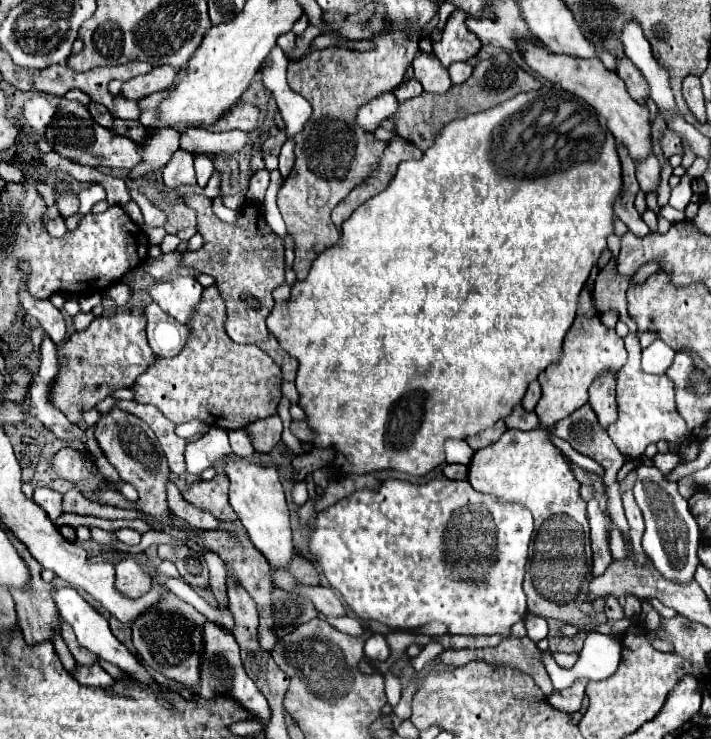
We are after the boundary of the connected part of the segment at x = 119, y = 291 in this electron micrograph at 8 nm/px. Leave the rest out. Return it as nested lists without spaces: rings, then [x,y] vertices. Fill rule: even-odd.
[[[118,281],[118,283],[114,283],[112,287],[108,287],[108,289],[104,291],[104,295],[110,295],[110,299],[112,299],[118,307],[122,307],[122,305],[126,305],[128,299],[130,299],[130,289],[128,289],[126,283]]]

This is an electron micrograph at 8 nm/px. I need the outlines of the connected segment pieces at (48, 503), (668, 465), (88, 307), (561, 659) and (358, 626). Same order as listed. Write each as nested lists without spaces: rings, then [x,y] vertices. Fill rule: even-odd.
[[[36,487],[32,499],[48,513],[52,521],[62,515],[62,495],[58,491],[48,489],[48,487]]]
[[[668,451],[668,453],[656,453],[654,455],[654,465],[666,475],[670,473],[672,469],[680,463],[680,455],[674,453],[674,451]]]
[[[92,293],[88,297],[80,297],[80,311],[82,313],[90,313],[92,309],[101,303],[101,295],[99,293]]]
[[[554,653],[554,659],[556,659],[556,663],[558,663],[560,667],[570,669],[570,667],[574,667],[574,663],[578,661],[578,653]]]
[[[326,617],[326,621],[330,625],[334,625],[336,629],[340,629],[348,635],[354,635],[354,637],[360,637],[366,633],[366,627],[356,617]]]

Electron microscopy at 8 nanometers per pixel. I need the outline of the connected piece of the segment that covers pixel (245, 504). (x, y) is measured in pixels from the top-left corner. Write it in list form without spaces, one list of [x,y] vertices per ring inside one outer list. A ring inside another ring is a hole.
[[[230,457],[224,463],[226,477],[230,481],[230,507],[238,513],[240,523],[246,527],[250,541],[264,553],[274,567],[288,567],[292,561],[292,529],[286,495],[278,479],[276,467],[264,467],[248,459]]]

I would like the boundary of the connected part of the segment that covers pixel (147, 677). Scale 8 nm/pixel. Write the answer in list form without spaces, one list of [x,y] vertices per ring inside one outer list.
[[[72,587],[58,589],[58,591],[54,593],[54,599],[56,599],[56,605],[58,605],[60,617],[72,625],[74,635],[76,635],[76,639],[78,639],[78,643],[80,643],[82,647],[86,647],[88,651],[100,655],[102,659],[106,659],[106,661],[118,665],[122,671],[134,675],[138,681],[142,681],[142,683],[150,683],[150,685],[154,685],[154,689],[158,687],[156,681],[152,679],[152,675],[150,675],[150,673],[136,661],[136,657],[134,657],[134,655],[132,655],[132,653],[130,653],[130,651],[128,651],[128,649],[126,649],[114,635],[112,635],[106,617],[100,615],[100,613],[98,613],[98,611],[96,611],[96,609],[94,609],[94,607],[92,607],[92,605],[90,605],[90,603],[76,591],[76,589],[72,589]]]

